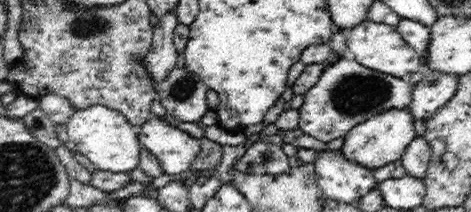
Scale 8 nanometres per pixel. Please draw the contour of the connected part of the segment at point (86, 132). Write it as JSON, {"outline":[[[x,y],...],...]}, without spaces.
{"outline":[[[102,104],[76,109],[65,122],[67,138],[73,150],[83,154],[97,171],[128,173],[139,166],[141,144],[134,125],[121,113]]]}

